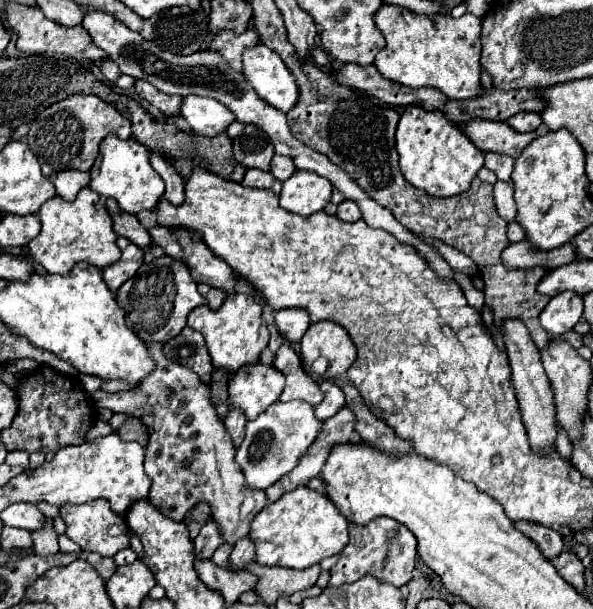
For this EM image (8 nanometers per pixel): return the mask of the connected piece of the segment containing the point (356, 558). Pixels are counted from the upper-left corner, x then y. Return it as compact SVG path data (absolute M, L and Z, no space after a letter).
M376 518L368 524L350 524L350 542L340 552L338 562L330 568L328 586L352 584L358 578L372 574L380 582L400 588L412 580L414 566L416 566L416 536L410 534L410 530L404 524L392 518Z

